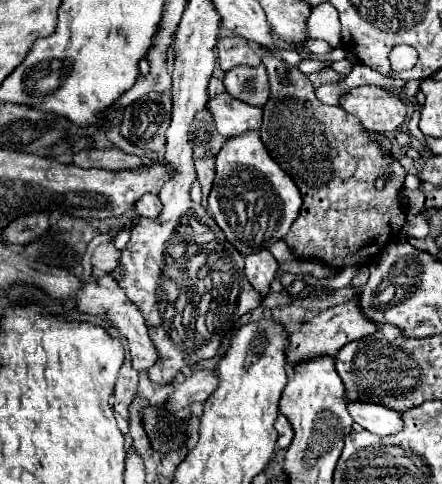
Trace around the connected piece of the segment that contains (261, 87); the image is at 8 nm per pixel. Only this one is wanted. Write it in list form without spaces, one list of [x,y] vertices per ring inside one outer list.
[[[264,64],[250,68],[250,66],[236,66],[226,72],[224,76],[226,92],[232,92],[238,100],[250,106],[264,106],[270,98],[268,90],[268,74]]]

